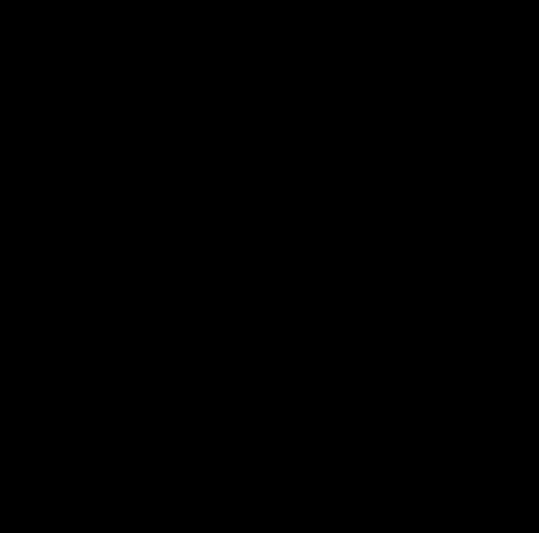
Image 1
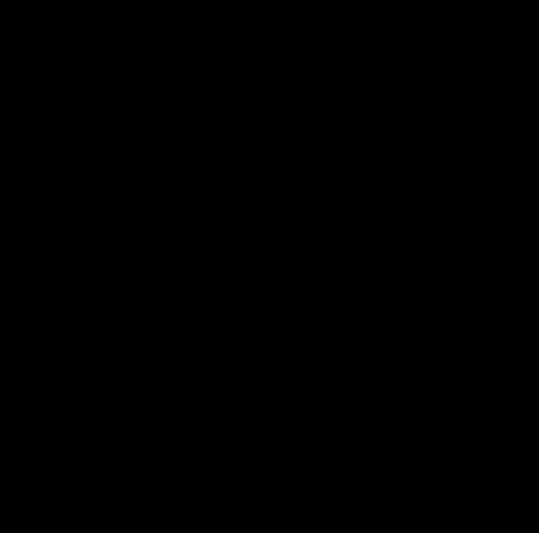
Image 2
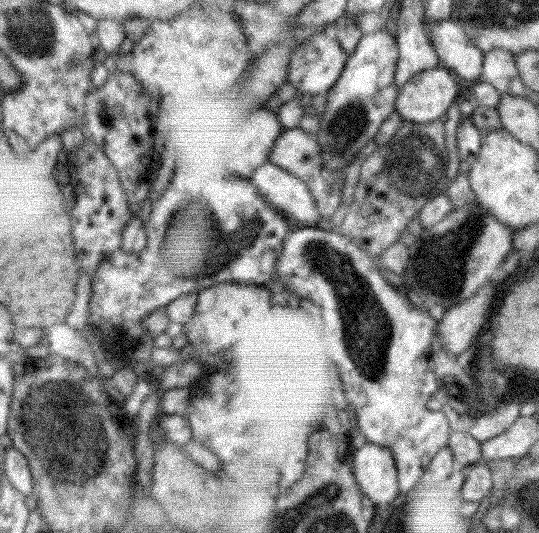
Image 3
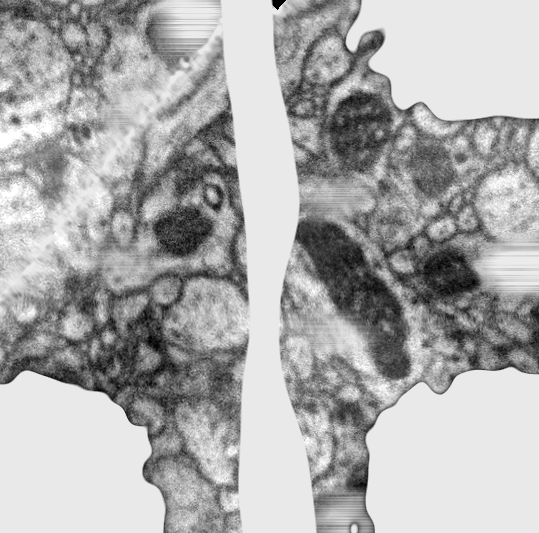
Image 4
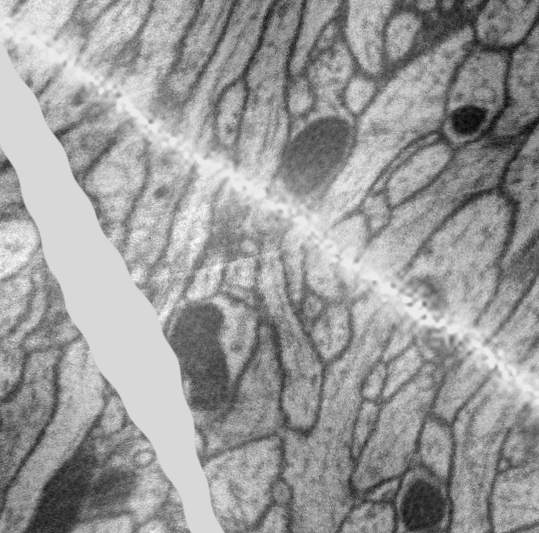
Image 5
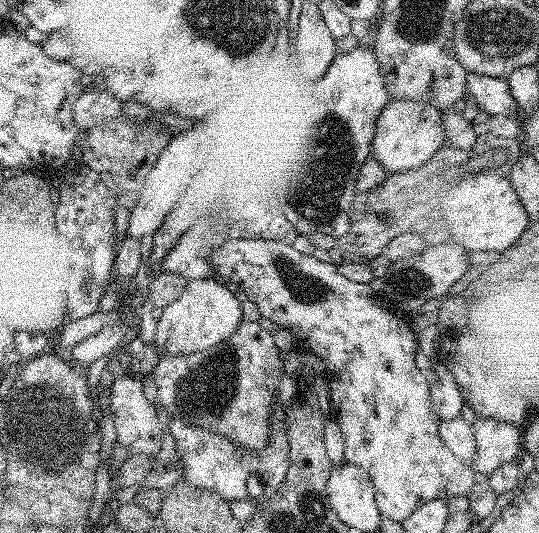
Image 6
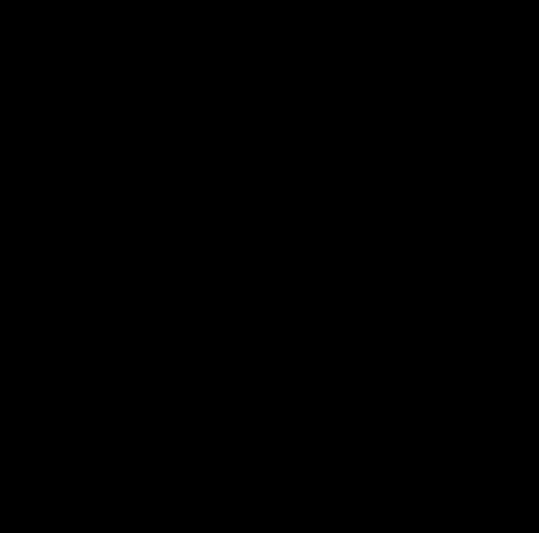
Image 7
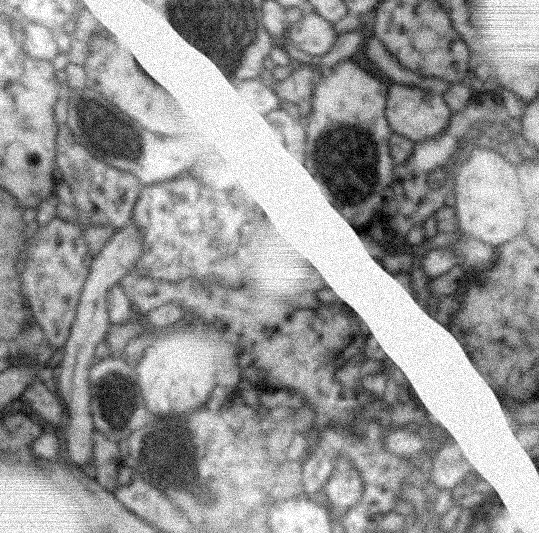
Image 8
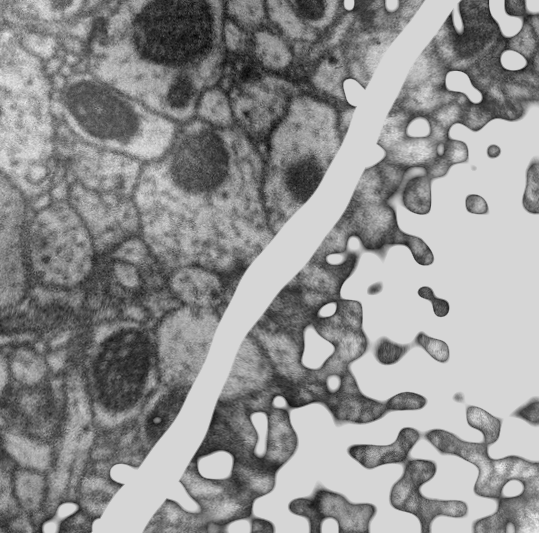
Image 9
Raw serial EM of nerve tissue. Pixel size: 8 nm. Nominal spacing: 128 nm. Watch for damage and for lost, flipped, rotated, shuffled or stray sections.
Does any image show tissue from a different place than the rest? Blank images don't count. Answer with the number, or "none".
5

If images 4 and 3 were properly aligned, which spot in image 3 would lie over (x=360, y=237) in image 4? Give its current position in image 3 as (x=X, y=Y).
(x=341, y=248)

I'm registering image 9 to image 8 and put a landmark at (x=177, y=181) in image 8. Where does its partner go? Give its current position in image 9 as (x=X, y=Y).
(x=185, y=164)

